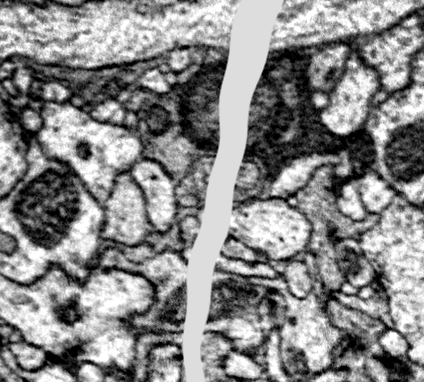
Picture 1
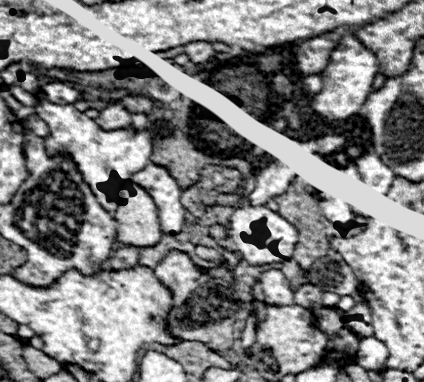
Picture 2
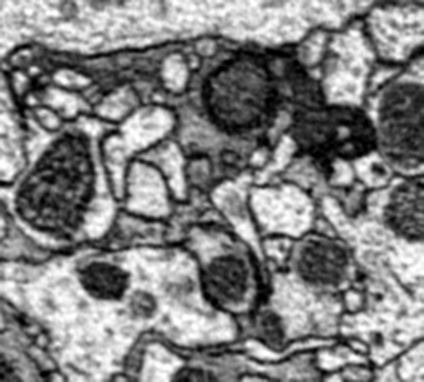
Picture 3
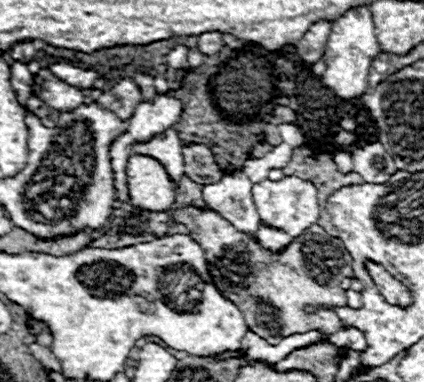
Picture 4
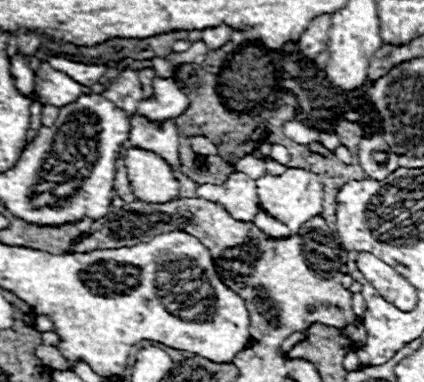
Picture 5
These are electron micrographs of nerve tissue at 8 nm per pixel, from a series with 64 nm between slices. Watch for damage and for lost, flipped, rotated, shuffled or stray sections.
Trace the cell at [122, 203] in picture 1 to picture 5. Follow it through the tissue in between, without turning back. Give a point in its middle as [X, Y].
[153, 181]

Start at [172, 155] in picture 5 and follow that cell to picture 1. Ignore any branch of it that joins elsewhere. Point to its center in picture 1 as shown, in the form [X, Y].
[158, 189]

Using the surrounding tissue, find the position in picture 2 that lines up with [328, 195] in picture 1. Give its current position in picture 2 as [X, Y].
[311, 206]

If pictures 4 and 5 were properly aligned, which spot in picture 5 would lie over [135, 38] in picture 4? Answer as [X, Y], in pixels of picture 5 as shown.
[135, 38]

